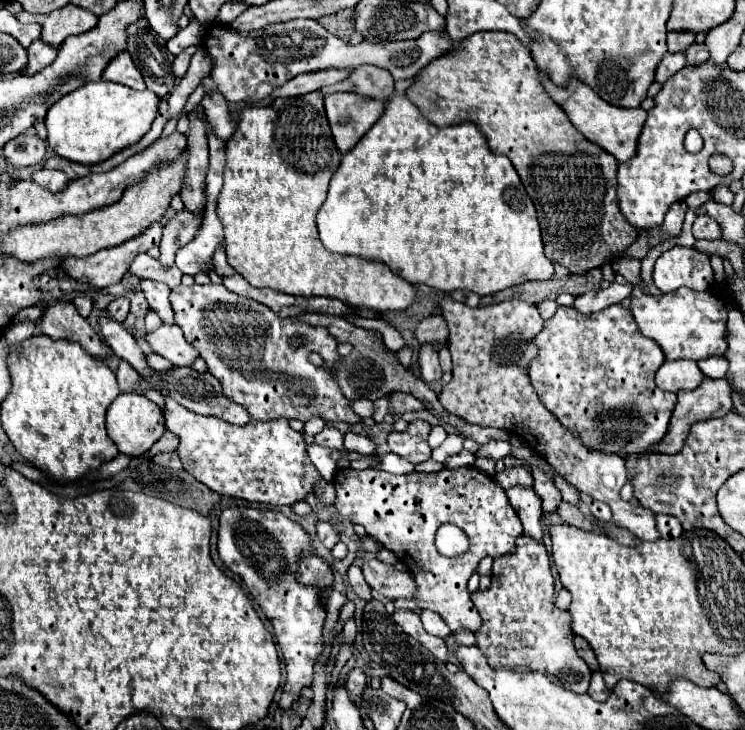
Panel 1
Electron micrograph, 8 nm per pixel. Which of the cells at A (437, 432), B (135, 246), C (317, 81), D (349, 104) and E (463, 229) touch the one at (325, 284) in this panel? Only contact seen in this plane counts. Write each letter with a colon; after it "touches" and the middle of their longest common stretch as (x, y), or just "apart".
A: apart
B: apart
C: touches (296, 96)
D: touches (330, 128)
E: touches (348, 254)

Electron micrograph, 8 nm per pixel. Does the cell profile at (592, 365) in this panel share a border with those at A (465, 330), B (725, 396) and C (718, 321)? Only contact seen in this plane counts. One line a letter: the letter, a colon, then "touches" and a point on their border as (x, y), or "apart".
A: touches (551, 412)
B: touches (668, 423)
C: touches (645, 334)

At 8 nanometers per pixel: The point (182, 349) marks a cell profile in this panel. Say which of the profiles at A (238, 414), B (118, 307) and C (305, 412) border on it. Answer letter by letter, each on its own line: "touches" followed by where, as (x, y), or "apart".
A: touches (181, 365)
B: apart
C: touches (186, 338)

